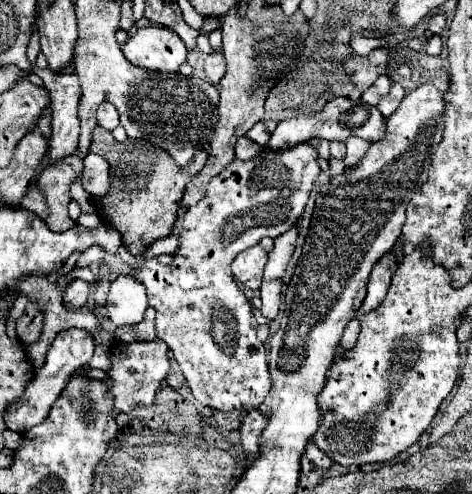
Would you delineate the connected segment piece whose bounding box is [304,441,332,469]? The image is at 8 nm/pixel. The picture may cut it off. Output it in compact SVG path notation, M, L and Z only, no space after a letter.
M310 441L308 443L308 447L306 447L306 453L304 453L306 457L308 457L308 461L316 467L316 469L328 469L330 465L332 465L332 461L330 461L330 457L326 457L316 445L314 445L314 441Z

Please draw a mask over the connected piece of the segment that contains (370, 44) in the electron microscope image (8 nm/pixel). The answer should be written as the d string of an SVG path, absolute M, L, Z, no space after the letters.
M354 35L348 45L354 49L354 53L358 55L368 55L374 47L378 47L382 43L382 39L366 39L366 37L360 37L360 35Z

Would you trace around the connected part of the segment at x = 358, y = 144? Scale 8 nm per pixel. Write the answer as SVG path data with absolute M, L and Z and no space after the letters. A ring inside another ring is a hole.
M350 137L346 139L346 147L348 147L348 153L346 153L346 159L344 159L344 165L346 167L354 167L358 163L358 159L362 159L362 155L370 149L370 141L364 141L364 139L358 139L358 137Z

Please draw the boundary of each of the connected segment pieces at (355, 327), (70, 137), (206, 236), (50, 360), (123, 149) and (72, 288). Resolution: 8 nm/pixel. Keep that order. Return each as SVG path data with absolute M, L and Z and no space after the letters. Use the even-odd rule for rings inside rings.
M354 319L346 331L344 331L344 337L342 337L342 347L344 349L352 349L356 345L356 339L358 339L358 333L360 333L360 321Z
M36 57L30 59L32 63L32 71L44 81L44 87L50 91L50 99L52 99L52 137L50 137L50 147L48 147L48 153L42 161L42 169L46 169L50 163L56 163L60 159L66 159L70 155L76 153L76 145L78 145L78 131L80 131L80 121L78 121L78 103L80 103L80 83L78 83L78 77L76 75L56 75L54 71L50 71L50 67L44 67L40 69L36 65Z
M306 143L286 149L264 149L248 161L234 159L210 181L206 195L194 207L180 213L180 249L174 255L174 261L170 265L162 265L156 259L148 259L142 265L134 265L132 277L146 287L148 305L156 309L158 339L168 345L188 381L188 387L202 405L218 411L252 411L258 409L268 395L270 371L264 355L264 343L260 343L256 337L258 323L248 299L232 277L230 263L246 247L260 243L264 237L274 239L286 233L302 217L318 173L318 153Z
M70 329L70 331L64 331L62 335L58 335L54 339L54 343L50 345L50 351L48 351L44 367L40 367L36 371L34 381L26 385L26 391L24 391L22 399L14 401L6 409L6 415L4 415L6 429L16 431L16 433L24 433L24 431L30 431L30 427L42 423L46 419L50 407L54 405L54 401L58 399L58 395L66 387L66 383L72 377L72 373L76 369L84 367L92 359L92 353L94 353L94 341L90 339L90 335L86 331L82 331L82 329Z
M102 127L94 129L90 151L102 155L110 163L110 179L114 185L110 187L108 199L102 199L98 205L100 215L120 231L128 251L140 257L150 243L172 233L180 199L190 179L198 173L198 167L178 167L166 151L144 139L126 139L124 143L118 143L112 133Z
M74 279L74 281L66 287L66 291L64 291L64 295L62 295L62 301L64 301L70 309L80 309L80 307L84 307L86 301L88 301L88 291L90 291L90 283L86 283L86 281L82 281L82 279Z

